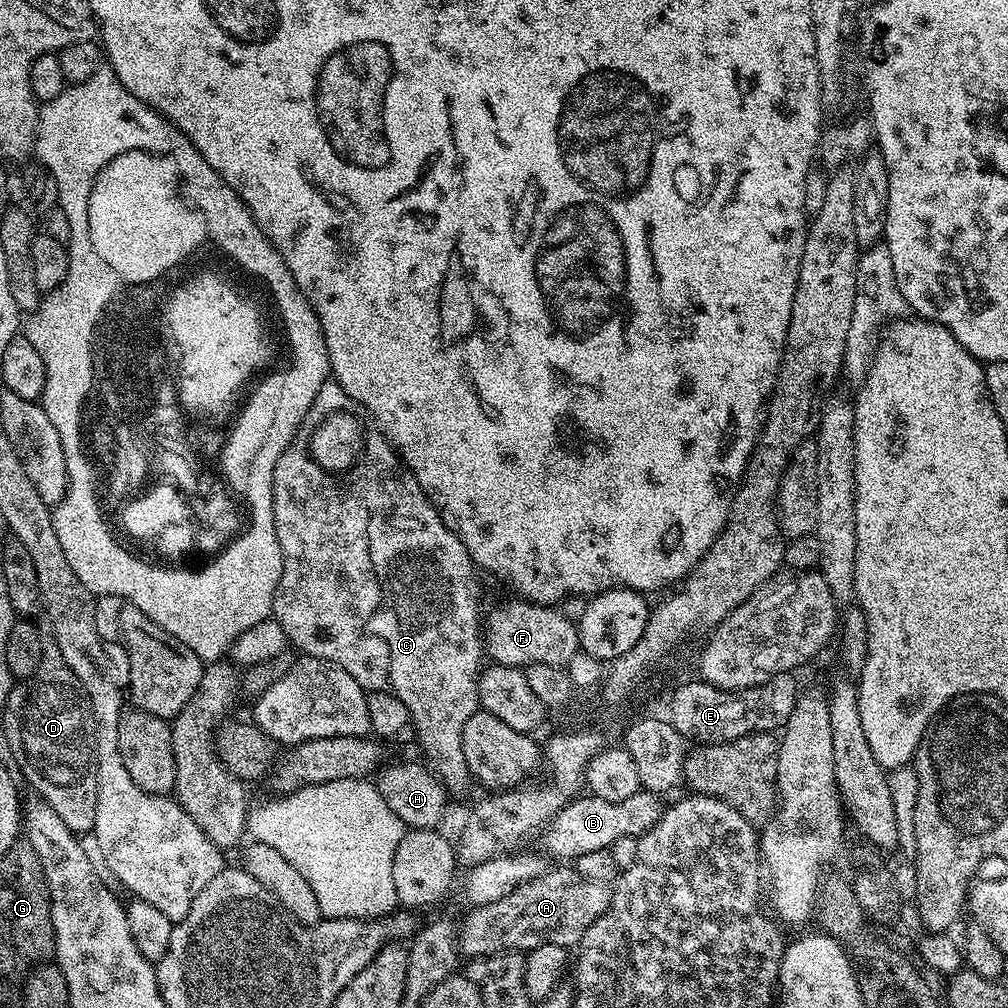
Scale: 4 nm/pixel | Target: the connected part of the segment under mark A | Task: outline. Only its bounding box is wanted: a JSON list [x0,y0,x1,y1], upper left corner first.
[458,866,611,958]

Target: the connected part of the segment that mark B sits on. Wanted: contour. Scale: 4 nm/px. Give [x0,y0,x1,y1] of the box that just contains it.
[538,790,666,862]

